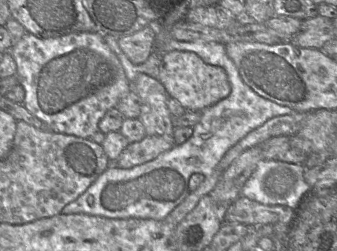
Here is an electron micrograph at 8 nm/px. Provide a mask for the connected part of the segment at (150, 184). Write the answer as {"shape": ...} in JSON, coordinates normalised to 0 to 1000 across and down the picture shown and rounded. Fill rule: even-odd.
{"shape":[[[306,135],[306,151],[359,247],[386,331],[412,295],[433,295],[466,315],[478,219],[528,199],[573,207],[608,251],[662,271],[674,295],[685,367],[671,390],[596,442],[596,478],[573,506],[573,534],[549,570],[516,578],[460,633],[386,673],[362,673],[332,649],[243,777],[184,833],[187,853],[246,849],[338,873],[490,876],[564,769],[558,729],[570,693],[626,701],[668,614],[745,522],[810,466],[881,450],[861,426],[774,386],[730,339],[697,251],[674,219],[665,175],[487,155],[463,167],[460,203],[427,251],[401,259],[350,183],[350,155],[320,135]]]}

